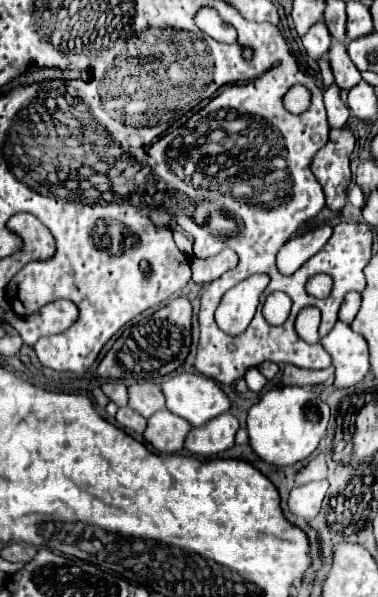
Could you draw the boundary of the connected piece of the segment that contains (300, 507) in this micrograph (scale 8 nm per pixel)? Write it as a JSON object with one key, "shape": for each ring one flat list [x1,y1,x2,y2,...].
{"shape":[[316,481,296,487,288,497,288,509,302,519,312,519,320,511,320,503,326,491,328,491,328,481]]}

